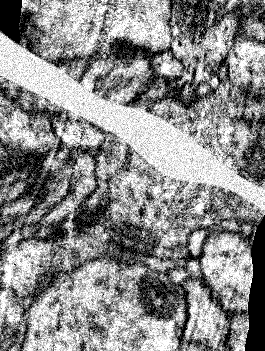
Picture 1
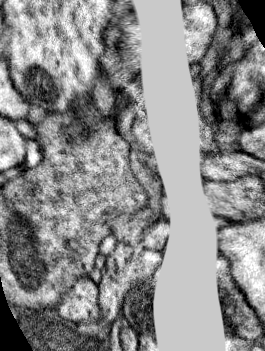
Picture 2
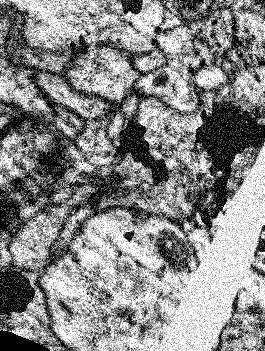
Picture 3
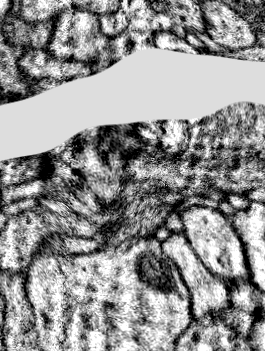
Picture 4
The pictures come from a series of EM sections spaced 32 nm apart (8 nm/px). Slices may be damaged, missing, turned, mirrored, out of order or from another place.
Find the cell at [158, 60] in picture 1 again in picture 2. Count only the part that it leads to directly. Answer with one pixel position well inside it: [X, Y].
[158, 234]

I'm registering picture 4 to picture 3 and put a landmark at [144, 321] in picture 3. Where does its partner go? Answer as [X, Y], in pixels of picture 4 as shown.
[112, 338]

